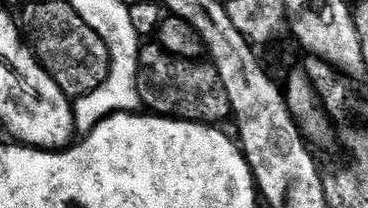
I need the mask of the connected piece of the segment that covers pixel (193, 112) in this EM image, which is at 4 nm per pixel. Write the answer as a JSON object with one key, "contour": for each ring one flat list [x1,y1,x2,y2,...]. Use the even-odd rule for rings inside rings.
{"contour":[[166,52,160,55,160,58,144,57,139,63,141,102,143,98,144,104,151,109,148,111,164,118,177,118,181,122,204,124,219,124,222,118,232,117,229,96,220,87,217,73,199,66,203,64,185,65,184,59,173,58]]}

